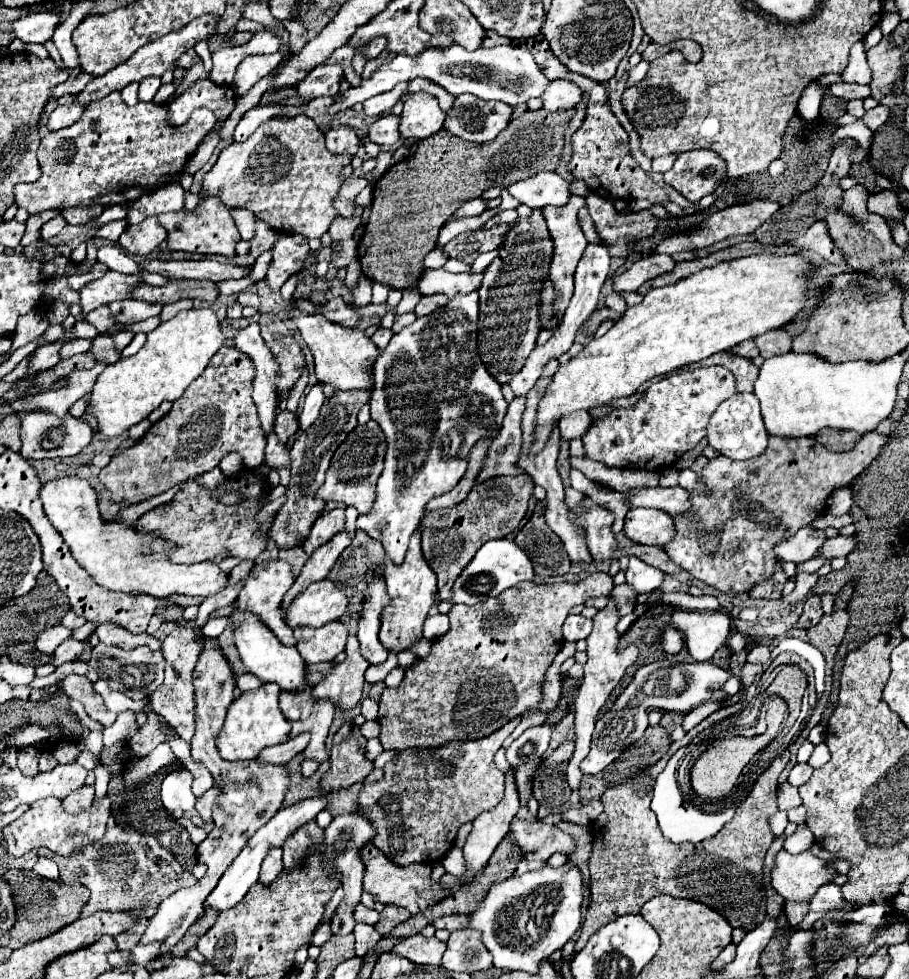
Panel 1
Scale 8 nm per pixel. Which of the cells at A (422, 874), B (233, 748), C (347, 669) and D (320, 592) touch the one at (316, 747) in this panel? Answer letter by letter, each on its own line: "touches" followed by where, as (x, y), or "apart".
A: apart
B: touches (284, 715)
C: touches (321, 699)
D: apart

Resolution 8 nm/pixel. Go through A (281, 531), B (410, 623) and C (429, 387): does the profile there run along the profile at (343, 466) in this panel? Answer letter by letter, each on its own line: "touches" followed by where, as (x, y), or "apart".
A: touches (328, 467)
B: apart
C: touches (383, 465)

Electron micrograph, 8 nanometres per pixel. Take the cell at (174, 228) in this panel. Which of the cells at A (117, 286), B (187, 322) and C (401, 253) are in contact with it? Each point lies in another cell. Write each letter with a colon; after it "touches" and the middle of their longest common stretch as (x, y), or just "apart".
A: apart
B: apart
C: apart

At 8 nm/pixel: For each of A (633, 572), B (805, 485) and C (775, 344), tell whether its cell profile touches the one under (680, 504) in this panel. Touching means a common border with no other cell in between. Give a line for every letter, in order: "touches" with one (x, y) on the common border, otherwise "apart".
A: apart
B: touches (687, 509)
C: apart

